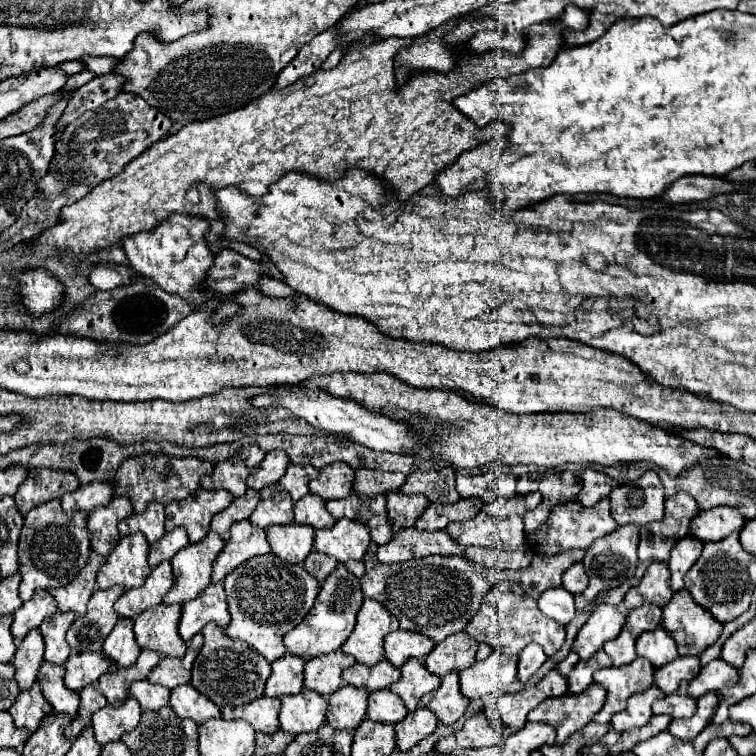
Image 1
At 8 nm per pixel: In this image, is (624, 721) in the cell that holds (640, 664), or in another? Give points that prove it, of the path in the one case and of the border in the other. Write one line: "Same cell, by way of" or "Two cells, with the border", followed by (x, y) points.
Two cells, with the border (610, 724), (615, 713), (620, 713), (625, 709), (629, 697), (632, 697), (635, 693), (647, 691), (647, 689), (654, 686)

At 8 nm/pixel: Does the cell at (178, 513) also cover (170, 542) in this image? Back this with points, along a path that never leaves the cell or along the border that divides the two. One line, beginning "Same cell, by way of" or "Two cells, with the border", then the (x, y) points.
Two cells, with the border (166, 532), (172, 531), (177, 527), (183, 528), (187, 532), (189, 544)

